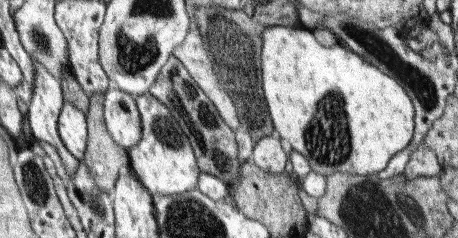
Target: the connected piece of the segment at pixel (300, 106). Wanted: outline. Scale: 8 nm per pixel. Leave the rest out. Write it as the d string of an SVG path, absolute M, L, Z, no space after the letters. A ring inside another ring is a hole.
M268 26L261 31L263 89L271 110L275 134L285 138L293 151L303 154L311 172L329 176L345 172L367 176L385 170L395 154L409 146L416 117L412 98L397 79L381 72L343 44L326 46L308 28Z

